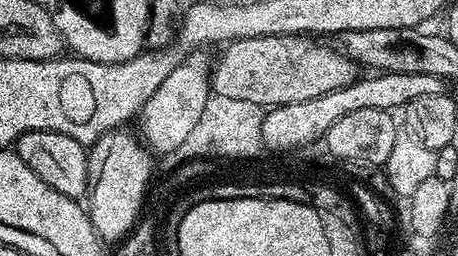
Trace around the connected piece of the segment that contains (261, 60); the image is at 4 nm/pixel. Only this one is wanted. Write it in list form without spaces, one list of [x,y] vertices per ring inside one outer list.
[[[306,35],[235,39],[221,50],[224,52],[217,59],[215,56],[210,91],[231,96],[250,93],[271,109],[321,98],[355,83],[358,79],[357,64],[331,46],[323,47],[320,43],[323,42]]]

